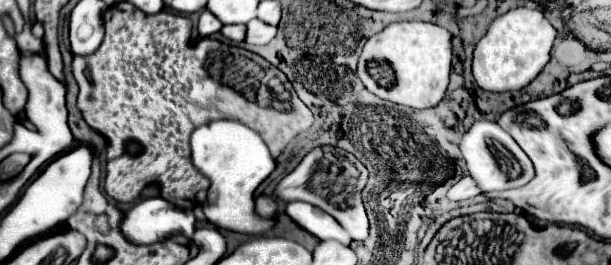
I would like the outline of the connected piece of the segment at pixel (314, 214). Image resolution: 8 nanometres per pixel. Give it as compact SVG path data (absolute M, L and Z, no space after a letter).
M291 201L285 211L299 227L303 227L305 231L309 231L311 235L315 235L321 241L335 239L343 245L351 243L349 233L337 223L337 219L333 219L329 213L321 211L319 207L313 207L305 201Z

